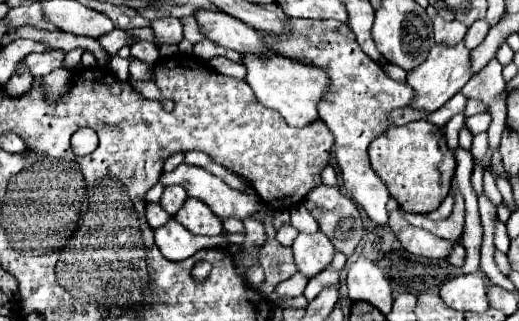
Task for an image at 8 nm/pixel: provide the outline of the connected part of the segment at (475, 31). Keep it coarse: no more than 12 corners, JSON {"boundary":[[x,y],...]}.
{"boundary":[[484,19],[466,31],[464,45],[478,47],[488,33]]}

